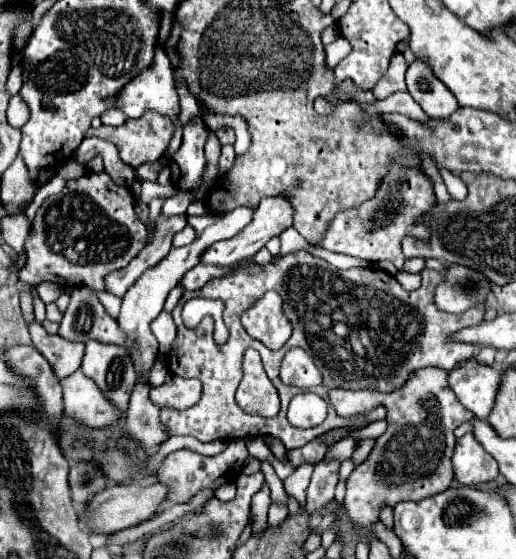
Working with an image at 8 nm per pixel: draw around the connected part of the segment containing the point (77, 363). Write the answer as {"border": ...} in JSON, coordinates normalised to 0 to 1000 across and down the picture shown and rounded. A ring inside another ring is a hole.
{"border":[[[76,574],[56,578],[56,596],[60,596],[64,617],[87,635],[87,642],[99,649],[114,678],[134,674],[157,657],[157,642],[165,631],[161,614],[130,610],[114,599],[95,599]]]}

